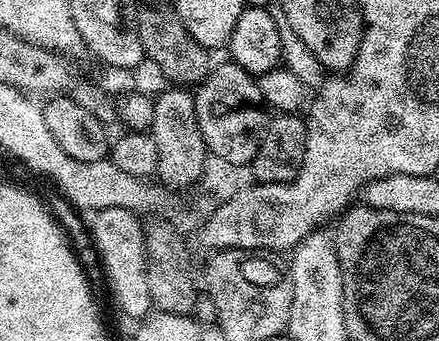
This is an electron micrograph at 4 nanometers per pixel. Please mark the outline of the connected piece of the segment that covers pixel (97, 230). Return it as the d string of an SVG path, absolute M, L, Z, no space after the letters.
M109 207L94 212L90 220L90 238L93 247L99 250L103 263L107 266L107 275L111 278L111 295L115 303L131 319L142 320L152 310L149 284L146 281L146 237L145 227L139 224L140 216L134 211Z

